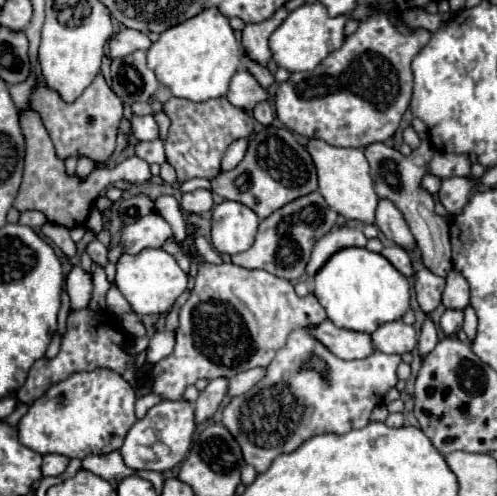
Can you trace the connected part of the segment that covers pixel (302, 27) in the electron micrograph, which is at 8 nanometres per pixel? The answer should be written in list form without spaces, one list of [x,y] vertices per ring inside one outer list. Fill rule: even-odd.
[[[306,3],[292,11],[288,19],[270,35],[270,49],[272,57],[278,63],[278,67],[294,71],[312,71],[328,53],[336,51],[344,43],[344,25],[350,17],[328,17],[328,11],[322,3]]]

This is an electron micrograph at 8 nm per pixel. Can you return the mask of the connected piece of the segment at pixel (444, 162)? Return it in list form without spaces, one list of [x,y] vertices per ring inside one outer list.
[[[436,153],[428,165],[430,173],[438,177],[466,177],[470,175],[470,157],[468,155],[448,155],[448,153]]]

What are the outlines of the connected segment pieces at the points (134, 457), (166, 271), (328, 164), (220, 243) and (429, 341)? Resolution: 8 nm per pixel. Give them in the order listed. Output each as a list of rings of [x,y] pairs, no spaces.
[[[184,399],[160,401],[144,415],[144,419],[132,425],[132,429],[128,431],[124,439],[124,445],[120,447],[120,455],[130,469],[136,469],[136,471],[150,469],[150,471],[160,471],[160,473],[168,471],[176,467],[190,451],[194,429],[196,429],[194,407],[188,401]]]
[[[146,249],[140,255],[122,255],[116,265],[116,287],[132,305],[136,315],[166,315],[174,301],[186,291],[188,275],[178,267],[176,259],[160,249]]]
[[[310,139],[308,151],[314,159],[314,165],[318,169],[318,191],[324,195],[326,203],[348,221],[358,221],[364,225],[374,225],[376,221],[376,207],[378,207],[378,195],[374,193],[374,185],[368,171],[368,161],[364,157],[362,149],[342,149],[328,145],[320,139]]]
[[[222,201],[212,209],[212,245],[218,253],[242,253],[254,243],[258,217],[252,209],[236,201]]]
[[[426,315],[424,323],[422,323],[422,331],[420,331],[420,337],[418,337],[418,351],[420,351],[420,357],[428,357],[428,353],[436,347],[438,343],[438,331],[436,331],[436,325],[434,321]]]

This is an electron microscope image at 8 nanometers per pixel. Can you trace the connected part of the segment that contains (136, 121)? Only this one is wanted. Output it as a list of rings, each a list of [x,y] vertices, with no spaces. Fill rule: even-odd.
[[[146,115],[146,117],[132,117],[132,129],[134,129],[134,135],[136,139],[140,141],[156,141],[160,137],[160,131],[158,131],[158,123],[152,115]]]

